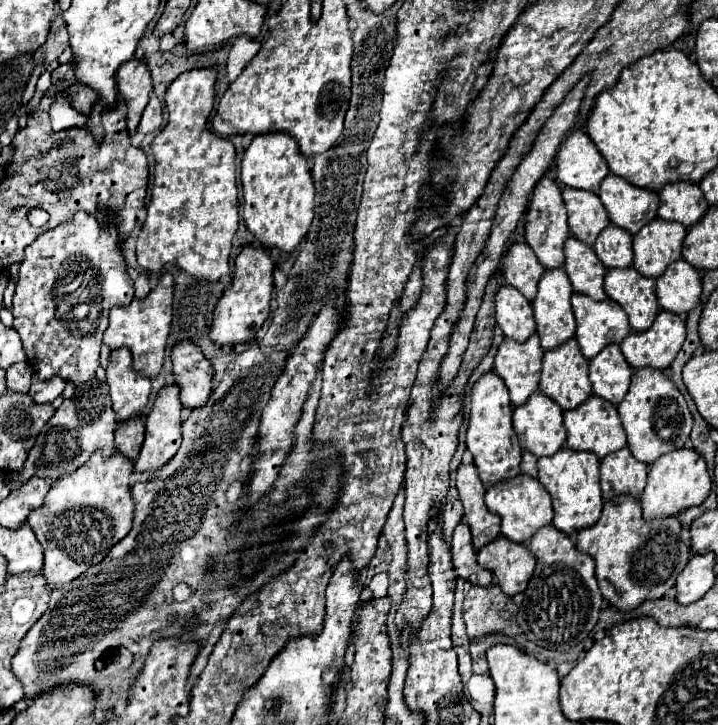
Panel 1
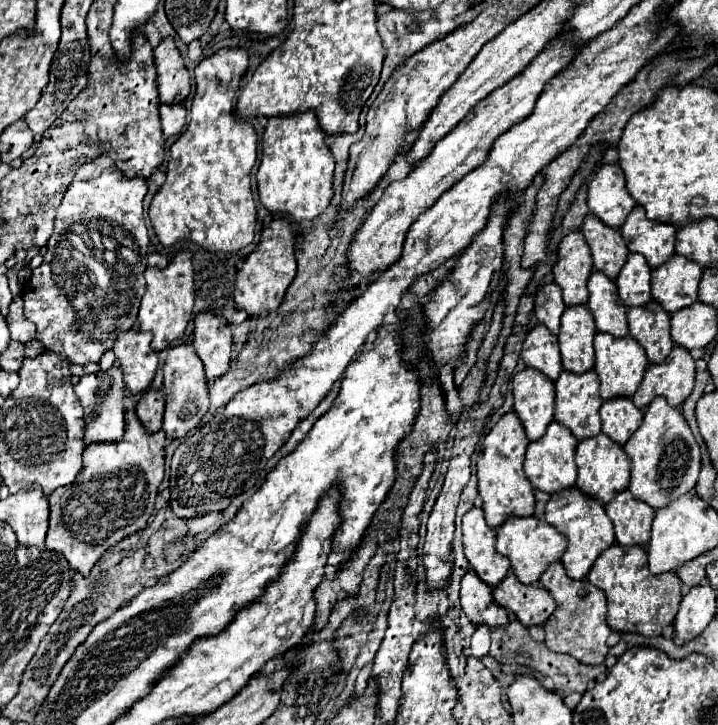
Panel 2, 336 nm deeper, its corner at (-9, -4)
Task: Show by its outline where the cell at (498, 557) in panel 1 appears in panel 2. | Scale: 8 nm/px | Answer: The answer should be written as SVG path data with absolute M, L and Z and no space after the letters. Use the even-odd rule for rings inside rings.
M512 574L492 590L494 602L510 612L526 626L542 626L554 612L554 600L538 586L526 586Z

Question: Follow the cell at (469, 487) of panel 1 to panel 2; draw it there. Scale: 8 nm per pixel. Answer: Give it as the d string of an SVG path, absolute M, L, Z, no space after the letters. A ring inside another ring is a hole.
M472 508L462 520L462 546L470 570L488 586L498 586L510 570L508 558L500 556L494 548L496 534L488 528L482 508Z

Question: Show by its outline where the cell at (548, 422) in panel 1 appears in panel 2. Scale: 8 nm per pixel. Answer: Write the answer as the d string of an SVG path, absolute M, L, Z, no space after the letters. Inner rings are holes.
M552 422L542 440L528 444L524 472L530 484L546 494L560 494L562 490L570 490L576 484L576 462L574 462L576 444L578 444L576 438L570 434L570 430L566 430L566 426Z

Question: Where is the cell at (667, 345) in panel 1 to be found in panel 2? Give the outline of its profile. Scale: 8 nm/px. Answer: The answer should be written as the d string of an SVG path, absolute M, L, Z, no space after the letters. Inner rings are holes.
M674 346L666 362L660 366L650 364L646 368L644 380L632 396L632 402L638 408L646 408L656 396L664 396L670 406L682 406L694 388L694 378L696 364L690 352Z

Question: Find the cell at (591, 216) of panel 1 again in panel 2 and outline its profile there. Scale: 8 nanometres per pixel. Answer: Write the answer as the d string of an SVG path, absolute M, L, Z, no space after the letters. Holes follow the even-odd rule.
M588 214L584 220L582 234L592 250L594 270L602 270L602 274L606 274L610 280L616 280L622 264L628 258L628 248L622 234L614 228L608 228L592 214Z

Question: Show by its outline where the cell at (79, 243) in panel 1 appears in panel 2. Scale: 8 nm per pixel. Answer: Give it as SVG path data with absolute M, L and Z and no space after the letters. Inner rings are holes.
M98 158L94 162L88 162L88 164L82 164L70 184L70 188L66 190L64 198L62 198L62 204L58 206L58 214L56 214L56 226L54 226L54 232L46 244L48 252L44 254L44 262L32 270L32 276L30 280L22 286L22 300L24 300L24 316L36 324L36 340L40 340L44 344L46 350L50 352L56 352L56 354L64 354L72 364L88 364L88 362L98 362L102 358L102 354L106 350L112 348L114 344L114 338L118 332L126 332L132 328L134 320L136 320L136 314L138 314L138 306L140 306L140 298L144 294L144 270L146 270L146 254L148 254L148 228L146 228L146 222L144 222L144 196L148 192L148 186L146 186L146 178L142 176L134 176L134 178L128 178L124 176L112 158Z

